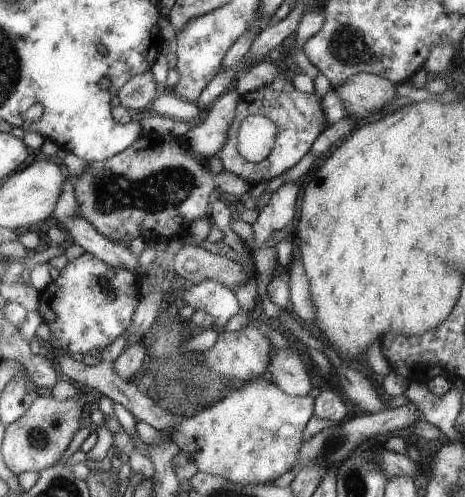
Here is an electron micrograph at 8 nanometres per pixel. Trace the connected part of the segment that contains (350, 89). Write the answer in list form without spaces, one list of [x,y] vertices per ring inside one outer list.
[[[370,73],[353,76],[347,84],[337,88],[337,94],[345,102],[349,116],[361,120],[384,111],[385,106],[398,97],[393,82]]]

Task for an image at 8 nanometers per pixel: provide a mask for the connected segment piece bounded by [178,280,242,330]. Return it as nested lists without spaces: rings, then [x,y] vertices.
[[[207,280],[178,293],[184,298],[185,304],[195,311],[205,310],[211,318],[215,318],[217,330],[222,330],[233,316],[242,313],[235,292],[221,280]]]

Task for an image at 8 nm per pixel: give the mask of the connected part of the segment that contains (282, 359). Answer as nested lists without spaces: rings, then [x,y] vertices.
[[[275,348],[280,355],[275,357],[268,368],[273,372],[273,383],[290,396],[309,396],[313,382],[303,364],[303,360],[294,353],[282,354],[285,348]]]

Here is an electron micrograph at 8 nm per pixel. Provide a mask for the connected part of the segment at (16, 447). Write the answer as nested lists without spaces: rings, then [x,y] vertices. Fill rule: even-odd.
[[[42,392],[40,398],[29,408],[23,418],[9,425],[3,444],[3,457],[7,467],[15,474],[41,473],[54,466],[71,446],[73,436],[81,429],[82,394],[71,400],[59,401]]]

